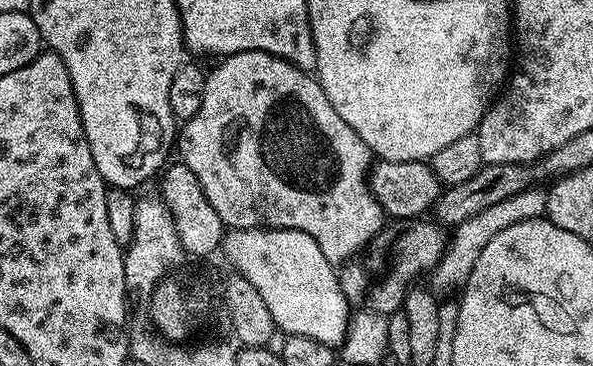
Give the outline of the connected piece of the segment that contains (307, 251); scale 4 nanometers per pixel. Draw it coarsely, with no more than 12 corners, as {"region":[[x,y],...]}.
{"region":[[233,229],[222,253],[281,334],[332,348],[352,306],[297,229]]}

